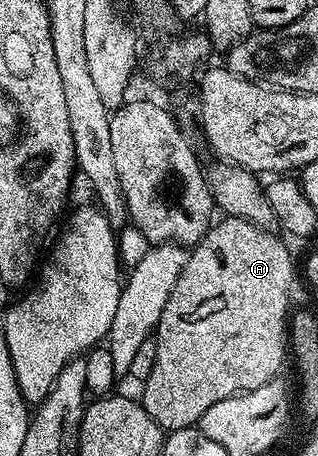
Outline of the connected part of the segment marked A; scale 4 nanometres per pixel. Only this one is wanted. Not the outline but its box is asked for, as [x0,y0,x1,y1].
[140,216,294,431]

